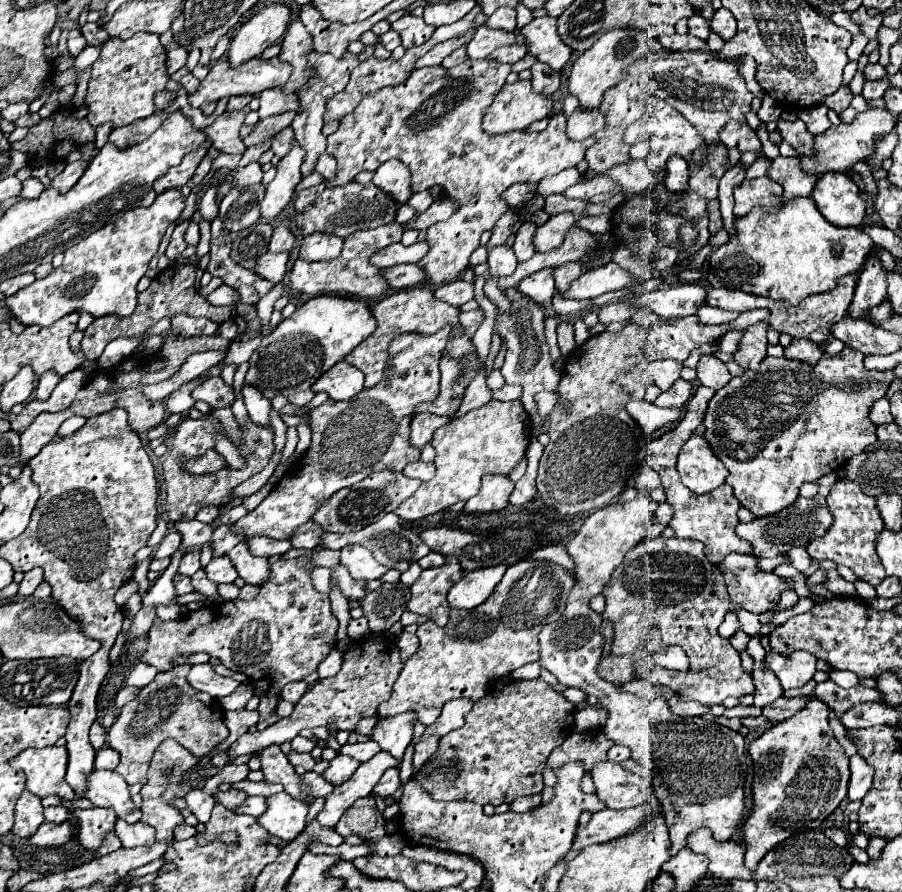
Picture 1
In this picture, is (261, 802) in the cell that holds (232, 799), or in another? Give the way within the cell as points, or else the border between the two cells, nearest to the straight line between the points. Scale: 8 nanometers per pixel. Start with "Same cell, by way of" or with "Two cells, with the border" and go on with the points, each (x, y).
Two cells, with the border (236, 812), (238, 808), (242, 808), (246, 805), (246, 802), (248, 801), (248, 798), (250, 796)

